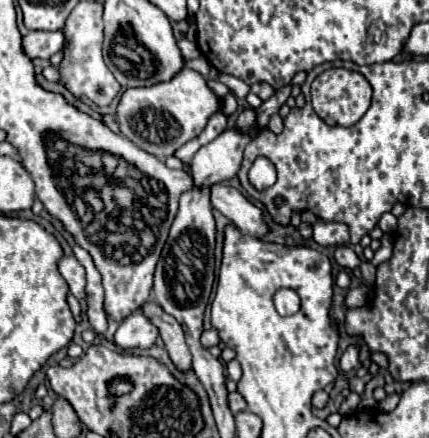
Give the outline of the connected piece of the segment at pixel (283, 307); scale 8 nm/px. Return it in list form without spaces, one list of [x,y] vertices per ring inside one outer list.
[[[278,290],[274,294],[274,304],[280,316],[290,316],[300,310],[300,298],[294,290]]]

